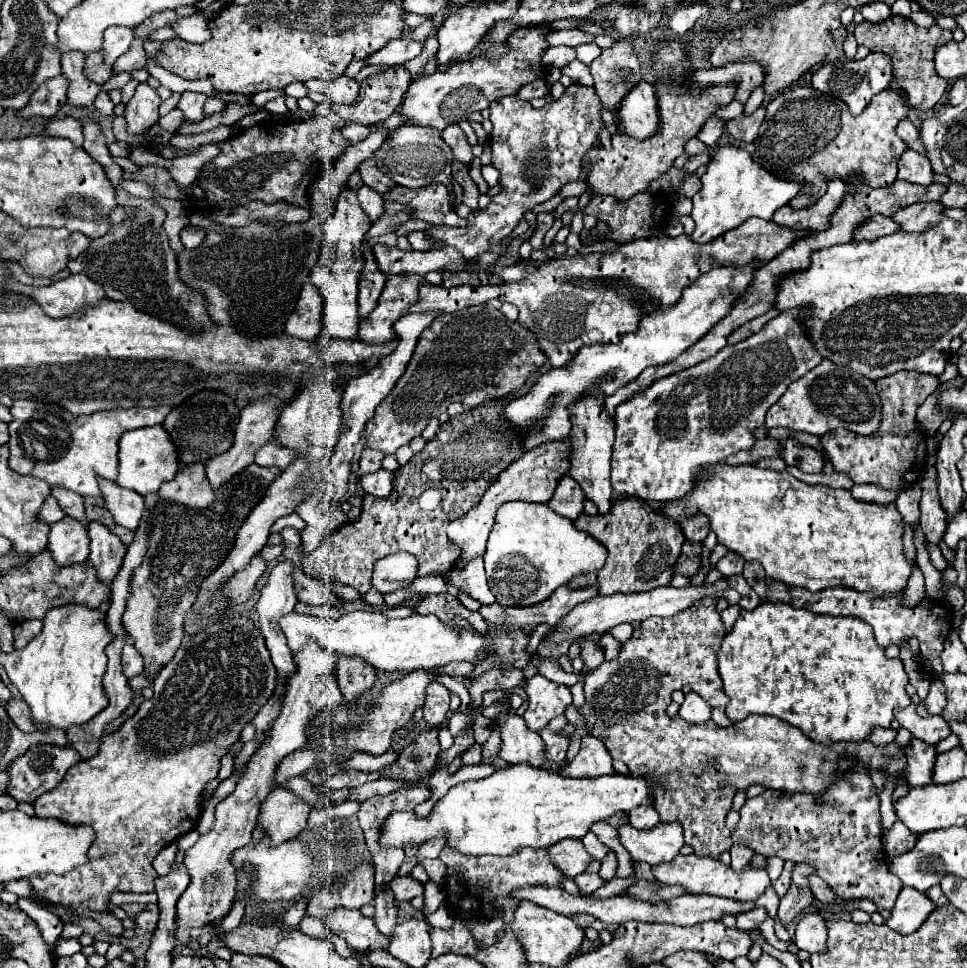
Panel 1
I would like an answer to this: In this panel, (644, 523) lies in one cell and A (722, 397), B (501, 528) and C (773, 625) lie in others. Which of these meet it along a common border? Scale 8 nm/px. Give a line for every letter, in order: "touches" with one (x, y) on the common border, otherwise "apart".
A: touches (631, 496)
B: touches (598, 542)
C: apart

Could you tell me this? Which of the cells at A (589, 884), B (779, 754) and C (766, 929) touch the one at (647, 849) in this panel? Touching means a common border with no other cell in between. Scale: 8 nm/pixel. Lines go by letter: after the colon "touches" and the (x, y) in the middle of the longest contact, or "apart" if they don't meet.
A: apart
B: touches (680, 824)
C: apart

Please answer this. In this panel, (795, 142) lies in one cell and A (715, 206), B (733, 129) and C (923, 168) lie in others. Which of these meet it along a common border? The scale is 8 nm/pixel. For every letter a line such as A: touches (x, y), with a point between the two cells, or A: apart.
A: touches (778, 176)
B: touches (760, 125)
C: touches (898, 161)

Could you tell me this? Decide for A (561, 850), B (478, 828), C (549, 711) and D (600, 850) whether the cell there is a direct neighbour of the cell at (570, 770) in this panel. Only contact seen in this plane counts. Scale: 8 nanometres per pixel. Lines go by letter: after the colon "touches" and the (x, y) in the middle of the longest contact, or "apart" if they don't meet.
A: apart
B: touches (585, 777)
C: apart
D: apart

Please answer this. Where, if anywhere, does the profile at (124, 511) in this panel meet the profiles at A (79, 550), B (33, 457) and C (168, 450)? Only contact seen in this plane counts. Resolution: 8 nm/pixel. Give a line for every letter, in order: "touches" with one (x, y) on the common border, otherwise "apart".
A: apart
B: touches (104, 478)
C: touches (131, 489)

